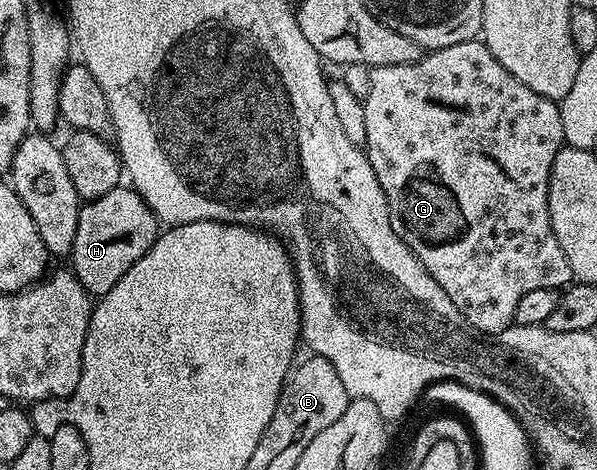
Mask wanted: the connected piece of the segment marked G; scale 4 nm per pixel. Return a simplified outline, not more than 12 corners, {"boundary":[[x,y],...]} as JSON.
{"boundary":[[477,38],[378,66],[394,234],[481,334],[573,283],[559,103]]}

